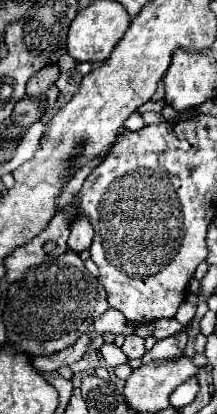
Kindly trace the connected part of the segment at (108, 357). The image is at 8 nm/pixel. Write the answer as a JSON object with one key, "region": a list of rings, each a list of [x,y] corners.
{"region":[[[104,343],[102,349],[100,349],[100,353],[102,353],[102,357],[104,357],[104,361],[106,361],[108,367],[118,367],[118,365],[128,363],[128,357],[114,343]]]}

